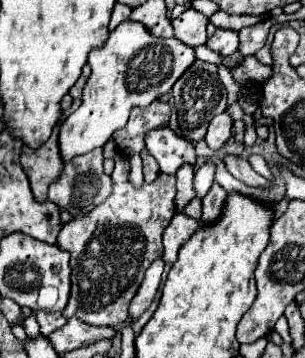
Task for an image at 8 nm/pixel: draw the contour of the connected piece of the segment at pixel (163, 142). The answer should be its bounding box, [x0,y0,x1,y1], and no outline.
[147,127,195,175]

